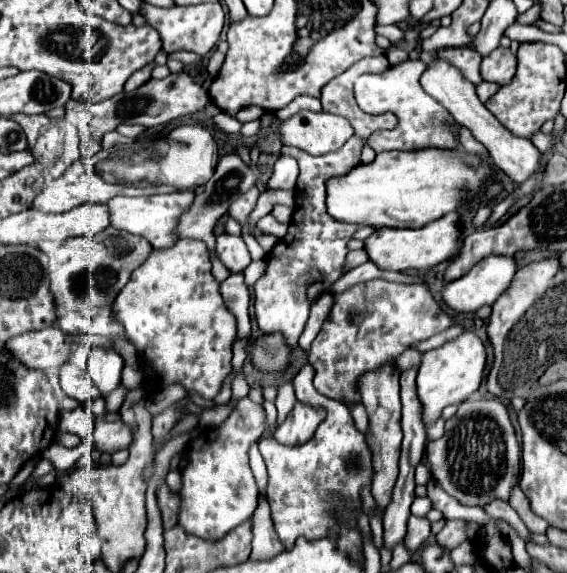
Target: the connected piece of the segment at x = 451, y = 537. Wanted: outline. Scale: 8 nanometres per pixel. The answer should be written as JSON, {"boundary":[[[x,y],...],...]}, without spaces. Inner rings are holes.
{"boundary":[[[452,519],[452,521],[446,521],[446,525],[444,525],[444,529],[436,535],[436,539],[438,539],[438,545],[440,547],[444,547],[444,549],[454,549],[454,547],[458,547],[460,543],[464,543],[464,541],[472,541],[470,537],[468,537],[468,533],[466,533],[466,529],[468,529],[468,521],[462,521],[462,519]]]}

